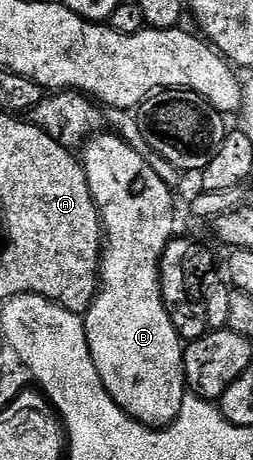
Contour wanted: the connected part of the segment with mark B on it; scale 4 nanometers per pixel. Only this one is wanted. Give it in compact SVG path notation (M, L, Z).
M98 133L92 136L83 147L83 152L85 151L85 155L83 154L85 176L89 182L97 212L101 215L101 226L103 228L103 250L99 264L97 295L83 316L85 332L87 333L87 345L91 349L91 361L95 361L95 369L99 373L107 393L111 393L115 405L119 405L119 409L123 409L123 413L127 413L132 419L139 421L145 427L168 427L170 423L175 421L175 417L179 417L179 409L183 405L187 394L185 386L185 347L183 346L181 334L175 329L175 325L171 325L171 317L167 313L165 302L161 296L161 268L159 260L165 251L165 246L171 242L175 235L175 232L173 232L173 195L169 192L168 185L161 180L160 173L131 144L124 143L117 135L105 134Z

